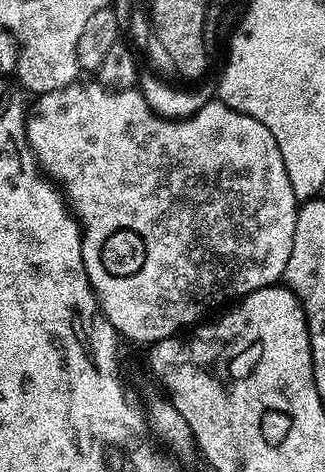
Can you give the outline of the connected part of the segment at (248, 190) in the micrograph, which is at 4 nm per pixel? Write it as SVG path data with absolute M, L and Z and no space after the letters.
M73 83L35 98L36 105L34 101L28 118L28 146L41 169L64 194L69 209L80 222L82 263L92 290L96 292L96 302L104 312L105 319L116 328L125 342L137 341L143 347L151 347L156 341L177 336L181 331L203 322L209 316L208 308L219 310L225 303L235 302L267 285L275 285L283 278L290 259L290 247L294 247L298 202L294 187L290 187L290 175L286 175L286 163L282 163L282 151L278 151L274 135L270 135L270 131L266 131L258 119L234 111L223 101L213 99L193 117L171 121L170 118L159 117L150 109L139 88L114 91L103 89L98 83L80 84Z

